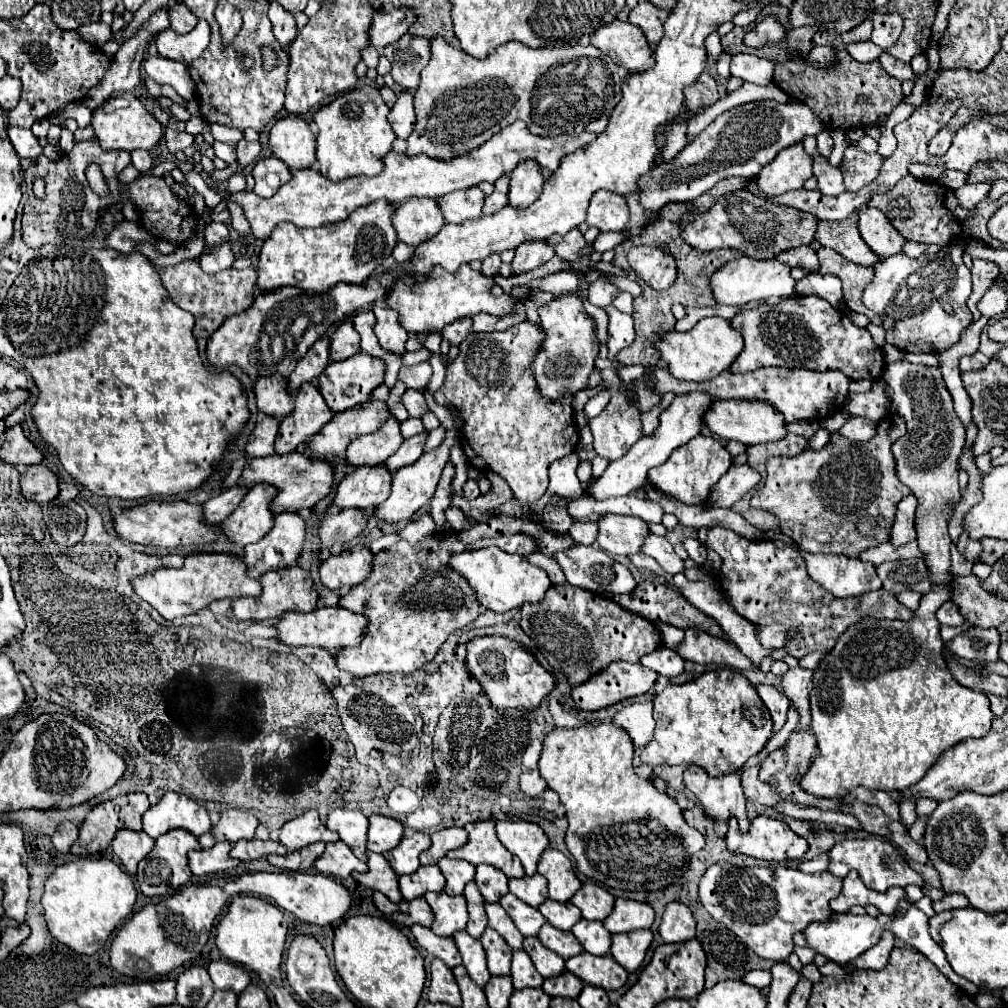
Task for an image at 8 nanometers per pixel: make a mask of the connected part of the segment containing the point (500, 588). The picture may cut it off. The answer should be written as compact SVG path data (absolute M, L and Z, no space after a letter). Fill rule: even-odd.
M487 547L487 549L471 549L463 551L451 557L447 563L453 571L457 571L475 591L477 601L495 613L505 613L509 609L517 609L523 603L535 603L541 601L545 591L551 587L551 581L547 573L535 565L531 565L521 555L511 555L501 551L499 547Z

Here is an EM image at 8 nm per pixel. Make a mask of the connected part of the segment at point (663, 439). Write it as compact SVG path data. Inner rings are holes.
M693 391L693 393L677 395L673 399L673 403L667 409L663 409L663 413L659 415L659 427L655 429L655 433L641 437L633 445L633 449L629 449L629 453L625 457L609 463L605 473L587 491L583 491L583 495L601 501L601 499L609 499L609 497L623 497L623 495L629 495L629 493L643 489L645 481L647 481L647 471L651 467L661 465L673 453L673 449L685 445L687 441L691 441L693 437L697 437L701 433L703 415L711 403L713 403L713 397L709 393Z

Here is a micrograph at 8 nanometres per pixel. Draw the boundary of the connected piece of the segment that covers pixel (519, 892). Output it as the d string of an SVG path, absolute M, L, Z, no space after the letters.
M539 873L523 879L509 879L509 891L531 907L539 907L547 899L547 879Z

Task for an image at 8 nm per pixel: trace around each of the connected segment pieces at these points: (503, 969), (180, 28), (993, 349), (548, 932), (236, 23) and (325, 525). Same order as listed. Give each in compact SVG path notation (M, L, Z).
M487 927L483 937L481 937L481 943L483 943L485 953L487 953L491 975L509 975L513 949L509 949L505 939L497 931Z
M177 3L171 7L171 13L169 13L169 21L171 21L171 27L177 31L177 33L189 33L193 29L193 25L197 25L197 17L193 17L193 13L189 13L189 9L183 5L183 3Z
M987 327L983 329L983 333L981 333L981 345L979 345L979 351L983 353L983 355L987 355L987 357L993 357L999 349L1003 349L1005 345L1003 343L995 343L995 341L991 341L989 337L987 337Z
M545 923L545 925L541 927L539 939L541 939L541 943L543 943L547 949L555 951L555 953L561 955L563 959L571 959L571 957L575 957L575 955L579 955L579 953L583 951L581 943L575 939L575 935L573 935L571 931L565 933L565 931L561 931L561 929L555 929L555 927L549 925L549 923Z
M219 1L215 9L215 19L221 29L221 45L231 45L237 37L237 31L241 29L241 13L231 7L227 1Z
M341 509L335 515L327 515L319 525L321 547L331 549L333 543L353 541L367 525L367 519L361 509Z

